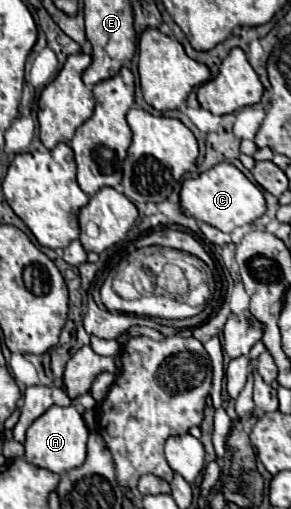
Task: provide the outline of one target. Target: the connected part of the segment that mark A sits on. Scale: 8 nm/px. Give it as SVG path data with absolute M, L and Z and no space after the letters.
M53 405L49 411L45 411L39 419L35 419L27 429L27 439L23 443L25 447L25 459L35 465L49 469L53 473L65 473L73 467L79 467L85 459L85 443L87 443L87 425L83 421L83 415L77 407L57 407Z

